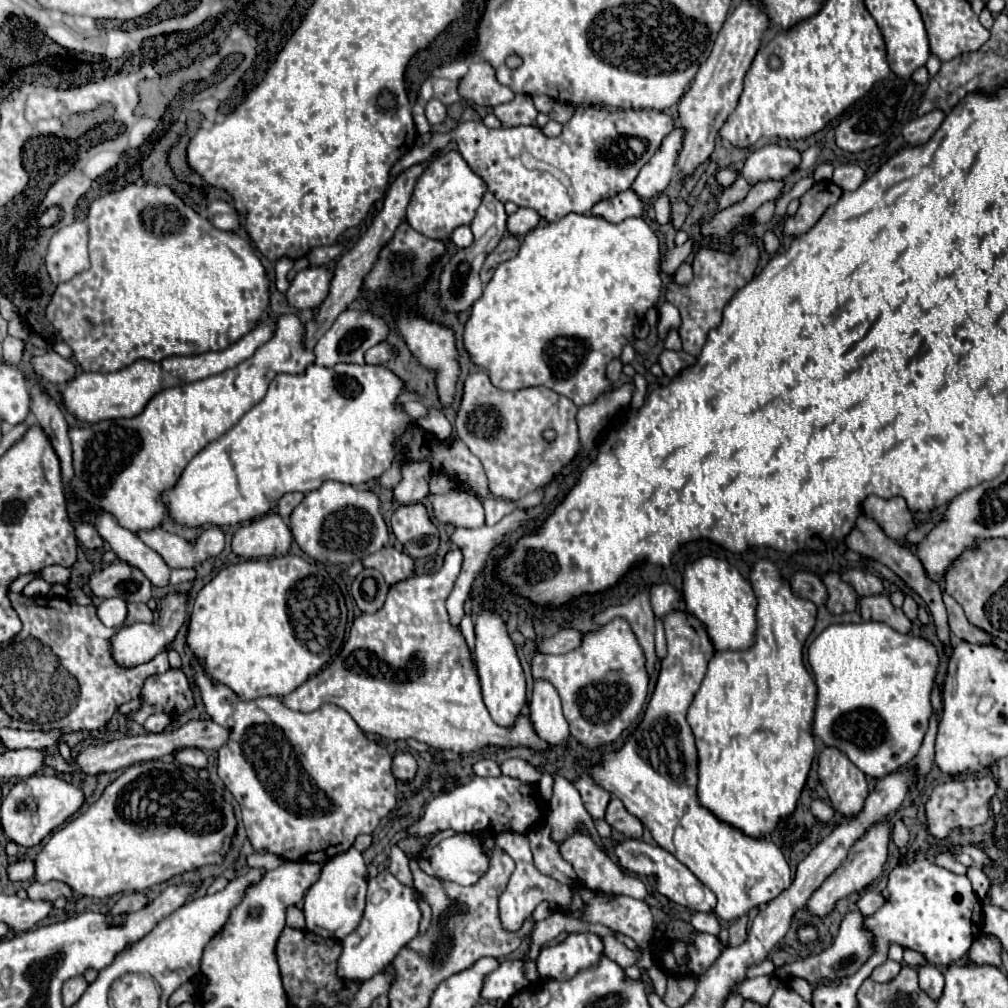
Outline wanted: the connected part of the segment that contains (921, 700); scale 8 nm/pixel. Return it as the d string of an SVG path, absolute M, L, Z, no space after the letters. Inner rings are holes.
M840 623L826 627L808 647L808 663L818 687L818 701L812 719L812 735L826 747L842 751L858 769L872 777L884 777L908 765L924 739L932 715L930 691L936 679L936 647L922 637L902 635L886 623Z

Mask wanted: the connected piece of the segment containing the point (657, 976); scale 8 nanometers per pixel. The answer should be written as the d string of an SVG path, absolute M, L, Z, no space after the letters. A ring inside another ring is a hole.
M652 967L652 983L654 983L654 987L656 987L656 993L662 997L664 995L664 991L666 991L666 973L662 971L662 969L658 969L658 967Z

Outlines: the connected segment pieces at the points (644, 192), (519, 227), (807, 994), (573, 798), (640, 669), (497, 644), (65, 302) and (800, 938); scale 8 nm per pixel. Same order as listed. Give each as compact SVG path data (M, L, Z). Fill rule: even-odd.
M676 127L664 139L660 151L642 167L642 171L638 173L638 177L630 187L642 201L654 199L656 195L664 193L666 185L672 181L680 145L682 145L682 129Z
M518 209L514 215L508 217L508 231L512 235L526 235L528 231L536 229L540 223L540 215L534 209Z
M792 979L790 987L792 987L792 989L794 989L802 999L806 999L806 1001L812 999L812 987L810 987L804 979Z
M554 773L554 795L546 813L546 823L552 827L552 839L556 841L570 837L576 831L576 825L584 823L586 829L592 833L594 841L598 843L598 847L604 849L590 815L582 805L578 789L562 773Z
M614 619L598 631L584 633L582 645L570 653L536 655L532 677L546 679L556 687L572 737L590 751L614 743L638 717L648 693L644 655L624 619Z
M482 613L476 621L476 661L478 677L482 685L482 697L490 711L490 717L500 727L512 727L522 707L526 705L526 681L516 655L516 647L508 637L504 621L494 613Z
M132 183L132 185L126 185L122 191L108 193L90 205L86 225L88 225L88 249L90 249L90 263L92 265L90 265L90 269L74 275L74 279L60 283L50 305L46 307L46 319L60 333L62 341L66 345L70 345L70 349L74 353L74 361L84 371L110 373L110 371L118 371L122 367L128 367L138 359L148 359L148 361L158 363L170 355L200 355L200 353L208 353L208 351L226 349L256 327L262 311L268 305L268 285L270 283L266 279L266 273L264 273L260 259L254 255L254 251L250 247L250 243L234 233L220 231L220 229L212 227L208 219L200 217L194 209L184 205L184 201L166 185L156 187L156 185L134 185ZM78 309L86 309L86 317L80 319L76 315Z
M812 923L798 925L798 929L796 929L796 941L800 945L810 945L816 939L818 939L818 927L816 925L812 925Z

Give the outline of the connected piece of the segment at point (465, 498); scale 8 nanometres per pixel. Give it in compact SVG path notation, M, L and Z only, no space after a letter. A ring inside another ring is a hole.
M450 491L450 495L434 495L428 493L428 501L432 507L432 515L438 523L454 525L454 527L482 527L484 525L484 509L482 503L466 493L466 491Z

